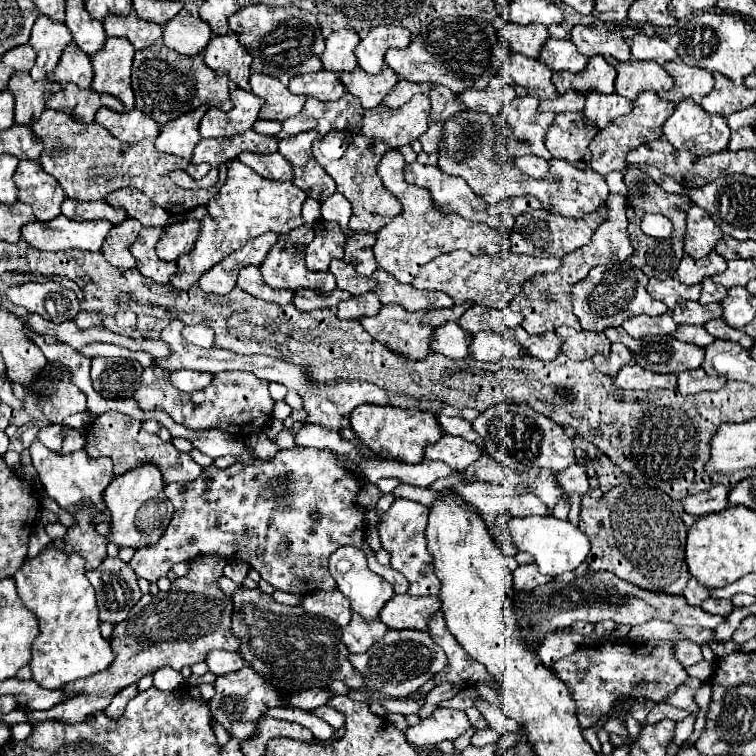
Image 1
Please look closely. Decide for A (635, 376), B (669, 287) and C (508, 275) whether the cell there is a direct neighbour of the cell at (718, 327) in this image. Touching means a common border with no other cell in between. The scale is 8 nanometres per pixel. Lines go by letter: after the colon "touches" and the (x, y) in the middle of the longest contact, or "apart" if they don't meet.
A: apart
B: apart
C: apart

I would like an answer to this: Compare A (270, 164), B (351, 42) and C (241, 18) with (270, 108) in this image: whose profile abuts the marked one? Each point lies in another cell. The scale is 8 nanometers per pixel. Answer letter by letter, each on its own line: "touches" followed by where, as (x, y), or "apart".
A: apart
B: apart
C: touches (270, 76)

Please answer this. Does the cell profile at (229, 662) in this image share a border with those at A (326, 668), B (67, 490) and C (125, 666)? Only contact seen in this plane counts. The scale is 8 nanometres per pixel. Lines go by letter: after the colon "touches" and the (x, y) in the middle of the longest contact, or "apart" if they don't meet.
A: touches (241, 657)
B: apart
C: touches (210, 651)

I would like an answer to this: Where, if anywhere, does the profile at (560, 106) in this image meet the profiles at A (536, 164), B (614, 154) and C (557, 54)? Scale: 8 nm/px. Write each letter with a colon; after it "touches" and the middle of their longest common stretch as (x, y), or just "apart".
A: apart
B: apart
C: apart

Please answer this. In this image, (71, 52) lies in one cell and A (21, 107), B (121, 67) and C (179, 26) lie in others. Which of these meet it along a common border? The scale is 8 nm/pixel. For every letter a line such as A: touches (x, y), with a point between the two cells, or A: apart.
A: touches (54, 82)
B: touches (93, 72)
C: apart

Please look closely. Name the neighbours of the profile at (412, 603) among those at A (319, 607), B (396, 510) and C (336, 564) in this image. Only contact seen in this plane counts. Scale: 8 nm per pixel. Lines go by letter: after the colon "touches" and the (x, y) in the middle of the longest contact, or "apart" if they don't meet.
A: apart
B: touches (422, 596)
C: touches (384, 606)

